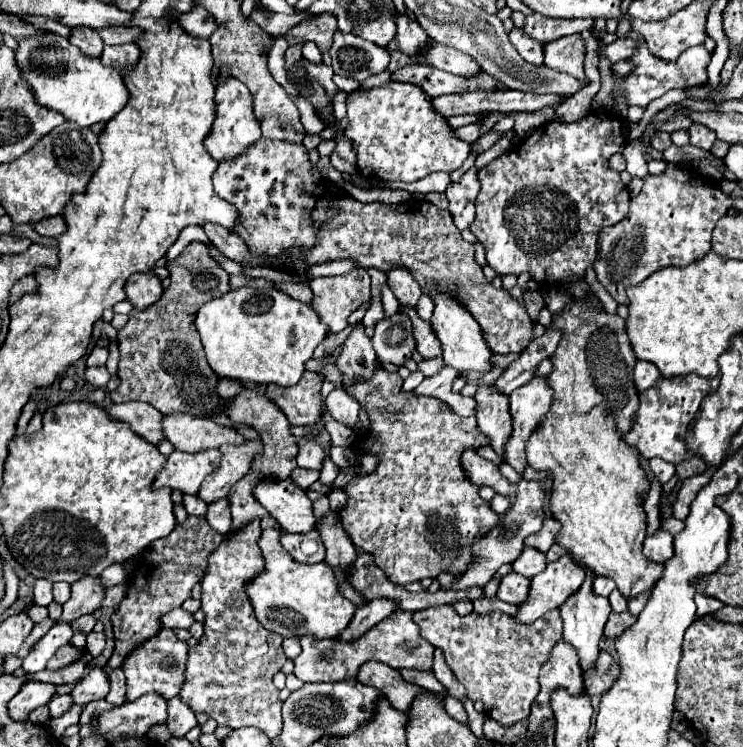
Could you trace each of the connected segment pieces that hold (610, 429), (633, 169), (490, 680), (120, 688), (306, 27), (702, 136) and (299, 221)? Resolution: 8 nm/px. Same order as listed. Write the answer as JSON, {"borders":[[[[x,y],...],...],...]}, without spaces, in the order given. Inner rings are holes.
{"borders":[[[[590,295],[588,299],[570,301],[570,305],[562,309],[562,313],[556,313],[552,317],[548,329],[562,331],[558,349],[550,357],[554,367],[546,379],[554,391],[554,401],[544,421],[528,437],[528,463],[536,471],[550,473],[554,481],[550,511],[554,519],[562,523],[556,543],[562,545],[572,557],[586,563],[596,575],[614,579],[620,593],[626,599],[632,599],[638,593],[652,589],[664,569],[660,563],[654,563],[642,555],[646,513],[642,509],[640,493],[648,491],[648,481],[638,465],[638,451],[622,439],[622,433],[630,431],[634,413],[638,409],[638,391],[632,383],[636,357],[626,337],[624,319],[606,313],[604,307],[594,301],[594,295]]],[[[648,125],[646,127],[646,131],[644,131],[644,137],[640,137],[638,141],[634,141],[634,143],[628,143],[626,147],[624,147],[624,151],[622,151],[622,155],[624,155],[624,159],[626,159],[626,171],[632,175],[632,177],[646,177],[648,175],[648,167],[646,167],[646,157],[644,157],[644,153],[646,153],[646,145],[648,145],[648,141],[650,141],[650,137],[654,135],[656,131],[652,129],[652,125]]],[[[450,605],[414,611],[412,617],[420,627],[420,637],[442,649],[448,667],[466,687],[466,697],[482,701],[488,717],[504,727],[528,717],[530,705],[540,693],[540,667],[548,661],[554,643],[562,639],[562,617],[558,609],[548,611],[530,625],[518,625],[510,615],[500,611],[460,617]]],[[[114,669],[110,673],[110,693],[106,695],[106,701],[112,705],[122,705],[126,701],[126,683],[124,683],[124,673],[122,669]]],[[[320,13],[316,15],[314,19],[306,19],[302,21],[300,25],[296,25],[294,29],[290,29],[286,33],[286,41],[292,45],[292,43],[306,43],[306,41],[312,41],[318,45],[318,49],[322,51],[323,63],[331,65],[331,57],[328,55],[330,51],[330,43],[332,43],[332,37],[336,33],[336,19],[332,13]]],[[[692,125],[688,129],[688,133],[690,133],[690,145],[700,147],[704,151],[708,151],[714,145],[714,141],[716,141],[714,133],[710,133],[710,129],[706,129],[704,125]]],[[[260,137],[260,141],[250,145],[250,149],[244,149],[238,157],[220,161],[212,181],[214,191],[238,209],[240,217],[234,233],[244,239],[250,253],[264,257],[262,267],[280,269],[294,275],[300,283],[308,283],[308,267],[312,263],[298,257],[286,259],[284,253],[292,247],[312,249],[316,245],[318,229],[336,213],[332,199],[346,197],[348,193],[326,179],[314,181],[306,147]]]]}

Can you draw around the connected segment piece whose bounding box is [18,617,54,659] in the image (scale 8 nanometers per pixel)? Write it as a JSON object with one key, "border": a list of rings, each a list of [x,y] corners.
{"border":[[[49,617],[44,619],[42,622],[35,624],[30,635],[27,637],[22,647],[20,648],[18,656],[24,659],[28,655],[30,648],[34,645],[34,643],[42,638],[49,631],[53,624],[54,621]]]}

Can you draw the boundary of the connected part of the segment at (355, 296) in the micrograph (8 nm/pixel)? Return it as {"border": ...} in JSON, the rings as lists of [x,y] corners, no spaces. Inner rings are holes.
{"border":[[[362,269],[340,277],[316,277],[310,281],[310,289],[310,305],[328,325],[328,335],[340,333],[348,327],[350,313],[370,299],[370,275]]]}

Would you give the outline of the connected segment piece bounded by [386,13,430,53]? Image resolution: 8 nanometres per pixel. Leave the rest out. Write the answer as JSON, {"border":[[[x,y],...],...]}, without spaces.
{"border":[[[396,13],[394,21],[396,21],[398,31],[396,31],[394,41],[386,47],[388,51],[398,49],[398,51],[404,51],[404,53],[418,53],[418,49],[422,49],[430,43],[430,37],[426,35],[426,31],[408,15]]]}

